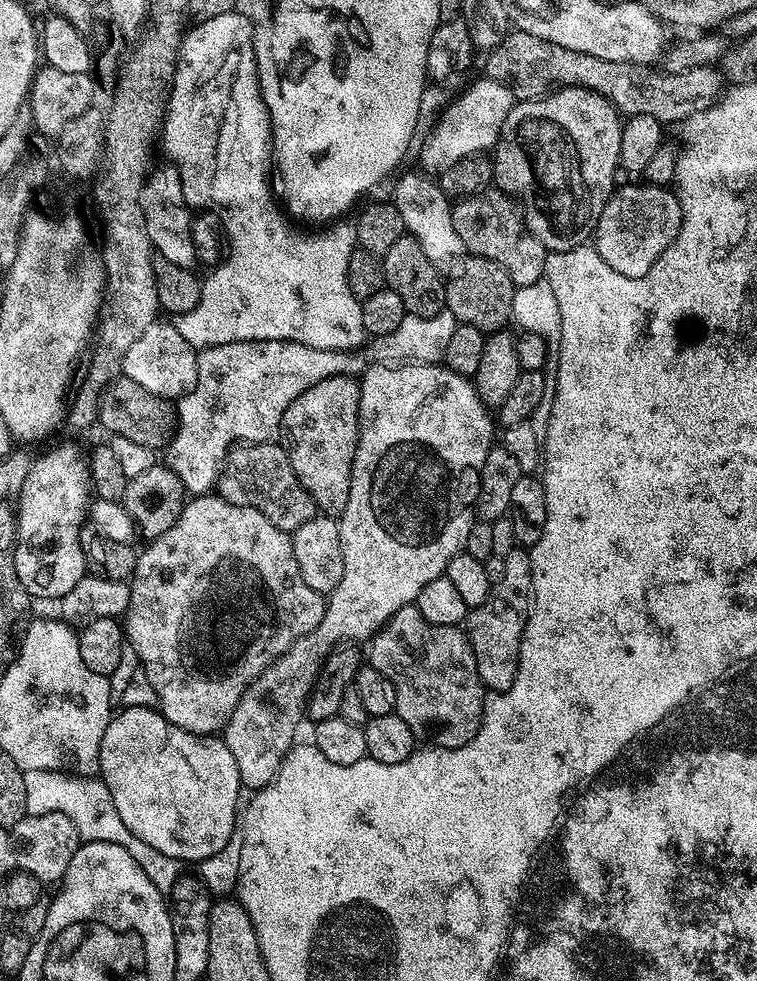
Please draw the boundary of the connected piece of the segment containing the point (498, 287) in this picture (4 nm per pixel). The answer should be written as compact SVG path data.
M471 254L459 261L456 270L452 277L447 277L444 306L450 314L454 314L457 324L474 326L485 334L507 329L512 318L512 299L517 289L510 274L506 274L506 270L498 266L498 262L490 262L490 258Z

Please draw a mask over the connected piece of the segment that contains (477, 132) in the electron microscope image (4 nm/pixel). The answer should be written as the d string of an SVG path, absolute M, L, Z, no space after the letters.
M483 77L476 81L458 100L454 101L441 116L432 138L428 139L422 150L421 169L427 175L449 169L462 158L477 156L491 151L500 137L502 121L513 109L516 95L511 87Z

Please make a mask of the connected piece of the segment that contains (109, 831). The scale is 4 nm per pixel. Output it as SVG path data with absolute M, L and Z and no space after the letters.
M52 769L50 771L32 770L24 773L26 787L26 808L28 815L50 814L60 812L74 822L78 836L83 843L90 841L108 841L122 846L138 863L142 872L158 891L171 893L174 882L182 872L181 861L161 854L152 846L147 846L136 835L127 830L125 824L118 818L118 810L114 807L110 790L103 780L96 776L75 774L66 770Z

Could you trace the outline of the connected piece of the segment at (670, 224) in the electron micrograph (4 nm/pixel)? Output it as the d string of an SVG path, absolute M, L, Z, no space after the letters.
M621 183L613 191L606 206L602 206L594 233L594 251L610 270L618 270L618 274L626 274L626 278L642 278L662 250L674 242L682 226L682 208L675 191L659 184L639 183Z

